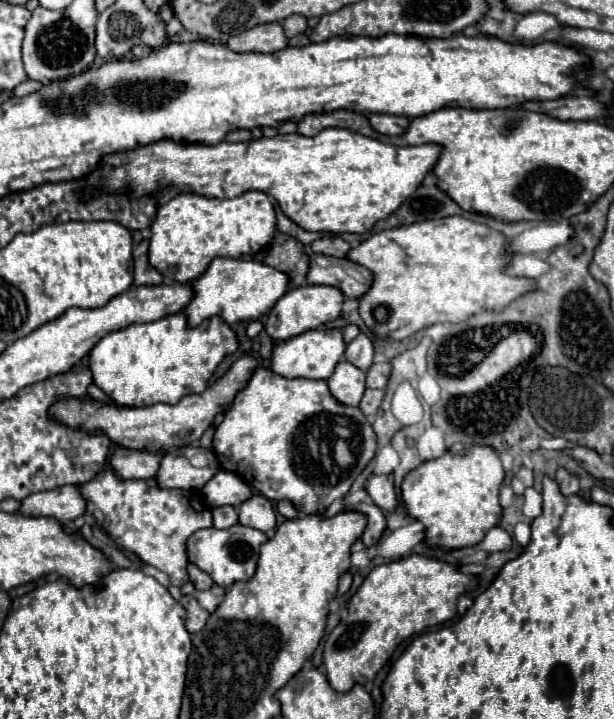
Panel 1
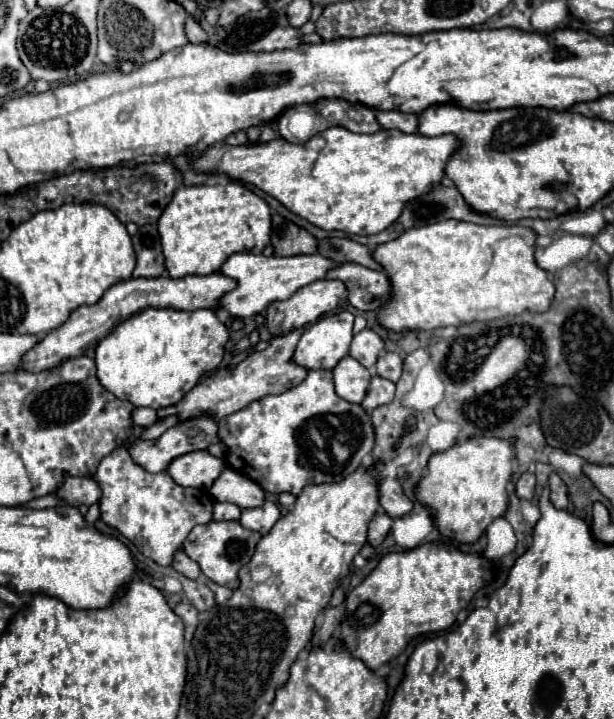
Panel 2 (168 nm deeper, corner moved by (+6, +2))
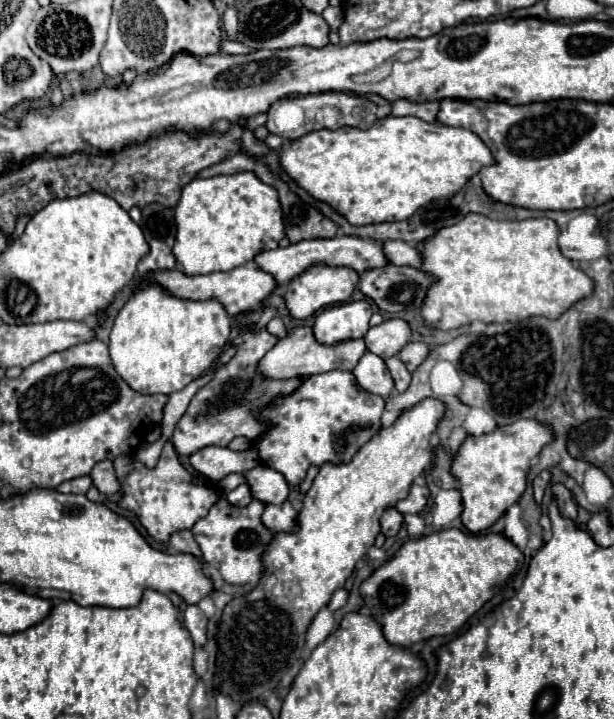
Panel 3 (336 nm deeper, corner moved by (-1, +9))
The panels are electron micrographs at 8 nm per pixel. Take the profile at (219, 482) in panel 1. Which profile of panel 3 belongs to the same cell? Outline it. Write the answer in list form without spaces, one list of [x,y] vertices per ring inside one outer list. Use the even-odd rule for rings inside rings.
[[[255,466],[251,472],[247,472],[247,482],[253,490],[253,498],[265,504],[283,504],[289,496],[285,476],[267,466]]]

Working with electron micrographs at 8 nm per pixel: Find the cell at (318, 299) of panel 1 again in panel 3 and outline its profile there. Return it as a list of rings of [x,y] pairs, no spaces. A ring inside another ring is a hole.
[[[317,264],[317,266],[307,268],[303,274],[295,276],[295,278],[287,284],[285,302],[287,302],[287,308],[289,308],[291,316],[303,320],[303,318],[309,318],[313,312],[317,312],[319,308],[347,302],[349,296],[353,294],[353,290],[355,290],[357,282],[359,282],[359,274],[357,274],[353,268]]]

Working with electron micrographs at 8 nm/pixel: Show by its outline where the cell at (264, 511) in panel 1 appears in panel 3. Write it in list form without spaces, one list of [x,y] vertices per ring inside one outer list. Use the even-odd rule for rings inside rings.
[[[283,502],[279,506],[267,504],[261,520],[271,532],[295,532],[299,528],[297,512],[293,510],[293,506],[289,502]]]

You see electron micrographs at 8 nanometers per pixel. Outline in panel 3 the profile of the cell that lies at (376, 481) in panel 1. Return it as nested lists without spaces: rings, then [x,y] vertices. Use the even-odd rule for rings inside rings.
[[[413,484],[409,490],[409,496],[399,500],[395,508],[401,514],[419,514],[427,506],[427,498],[429,498],[429,488],[425,484]]]

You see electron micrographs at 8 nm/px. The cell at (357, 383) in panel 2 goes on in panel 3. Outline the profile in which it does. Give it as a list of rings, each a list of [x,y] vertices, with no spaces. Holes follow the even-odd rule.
[[[365,352],[363,358],[359,360],[359,364],[355,366],[353,374],[357,378],[357,384],[371,392],[371,394],[379,394],[383,398],[389,398],[395,392],[395,382],[391,378],[389,368],[385,366],[385,374],[383,374],[383,358],[373,354],[373,352]]]

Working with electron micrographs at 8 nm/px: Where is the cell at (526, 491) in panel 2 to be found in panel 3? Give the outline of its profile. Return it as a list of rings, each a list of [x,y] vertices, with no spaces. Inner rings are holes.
[[[543,470],[543,472],[533,480],[533,490],[535,490],[535,500],[537,500],[537,504],[541,504],[543,494],[545,494],[545,488],[549,486],[549,482],[551,482],[551,474],[549,474],[547,470]]]

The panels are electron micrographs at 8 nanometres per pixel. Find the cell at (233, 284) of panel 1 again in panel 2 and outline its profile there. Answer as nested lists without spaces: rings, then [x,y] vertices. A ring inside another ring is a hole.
[[[234,253],[230,255],[222,267],[220,273],[234,279],[236,287],[232,291],[226,291],[220,297],[218,309],[224,309],[234,319],[248,319],[258,315],[262,309],[266,309],[274,301],[282,301],[292,297],[300,287],[324,279],[326,271],[334,267],[336,263],[322,257],[322,255],[294,255],[294,257],[264,257],[254,253]]]

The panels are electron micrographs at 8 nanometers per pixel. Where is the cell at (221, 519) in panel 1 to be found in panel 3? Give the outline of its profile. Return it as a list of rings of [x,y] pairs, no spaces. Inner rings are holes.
[[[241,484],[241,486],[237,486],[235,490],[231,490],[231,492],[227,494],[227,500],[229,500],[233,506],[247,506],[247,504],[253,500],[253,494],[251,494],[249,484]]]

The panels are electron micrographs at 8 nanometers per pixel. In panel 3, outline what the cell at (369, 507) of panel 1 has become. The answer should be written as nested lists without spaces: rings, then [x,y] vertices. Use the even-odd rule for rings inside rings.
[[[389,508],[389,510],[381,516],[381,532],[383,532],[385,536],[395,536],[401,526],[403,526],[403,514],[397,512],[395,508]]]

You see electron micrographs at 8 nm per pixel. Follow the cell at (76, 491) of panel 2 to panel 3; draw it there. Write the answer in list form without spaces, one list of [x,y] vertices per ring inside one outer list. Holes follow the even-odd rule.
[[[103,460],[95,464],[95,468],[91,470],[91,478],[93,478],[93,484],[99,488],[99,492],[105,496],[111,496],[121,490],[121,482],[115,476],[115,468],[111,460]]]

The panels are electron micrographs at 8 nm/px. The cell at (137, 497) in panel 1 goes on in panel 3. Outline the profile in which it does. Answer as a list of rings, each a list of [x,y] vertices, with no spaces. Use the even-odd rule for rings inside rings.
[[[167,442],[163,446],[159,464],[149,470],[145,464],[141,462],[133,462],[129,456],[119,456],[113,460],[115,462],[115,472],[123,484],[121,492],[121,506],[135,512],[141,520],[141,524],[149,530],[149,534],[157,540],[157,542],[167,542],[171,532],[177,530],[187,530],[191,528],[199,518],[207,516],[209,508],[221,498],[219,490],[213,486],[195,486],[191,482],[191,474],[181,466],[177,452],[173,448],[171,442]]]

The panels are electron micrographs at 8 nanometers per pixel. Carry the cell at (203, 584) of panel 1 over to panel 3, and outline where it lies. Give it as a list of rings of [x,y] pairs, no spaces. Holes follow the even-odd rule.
[[[179,530],[179,532],[173,532],[167,546],[175,552],[187,552],[187,554],[193,554],[197,558],[201,558],[201,550],[199,550],[199,544],[195,542],[191,530]]]

